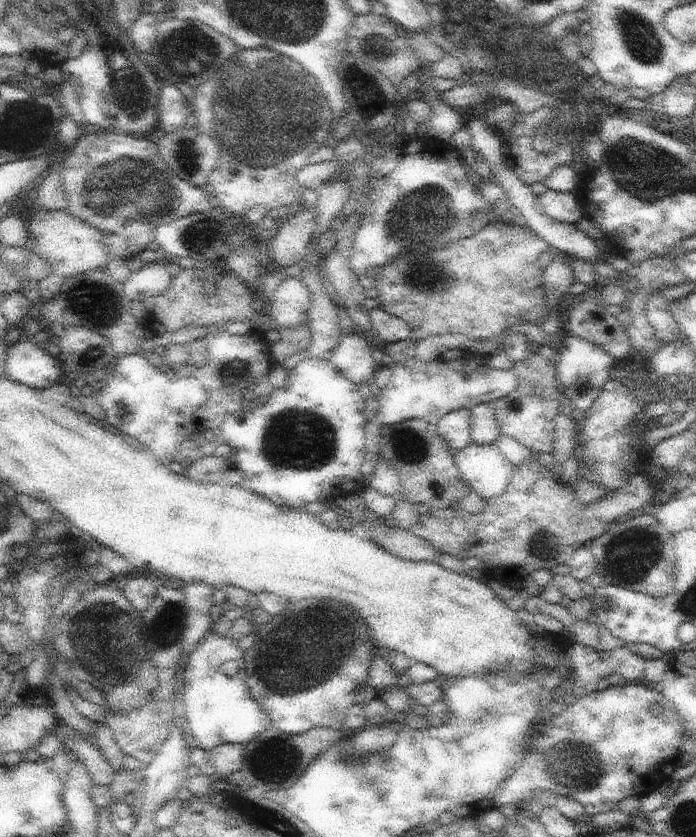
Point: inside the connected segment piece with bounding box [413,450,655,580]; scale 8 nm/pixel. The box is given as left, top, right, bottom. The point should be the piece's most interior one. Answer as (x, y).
(538, 522)

